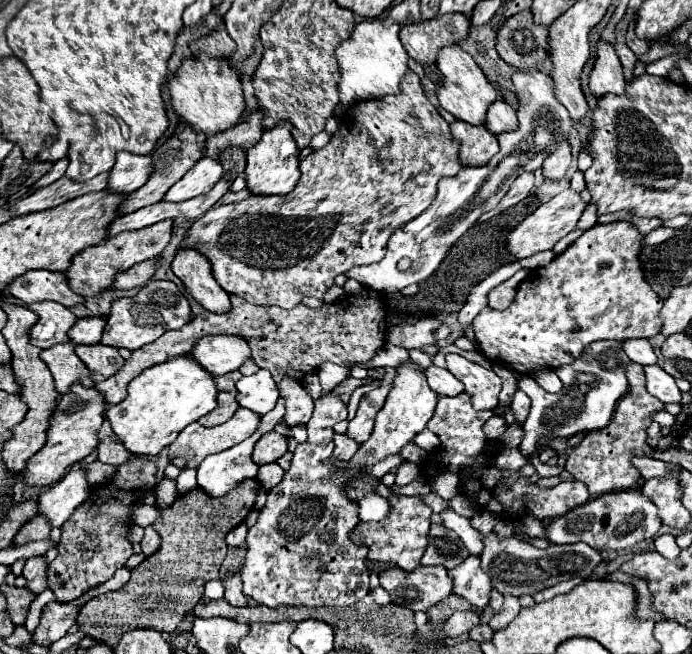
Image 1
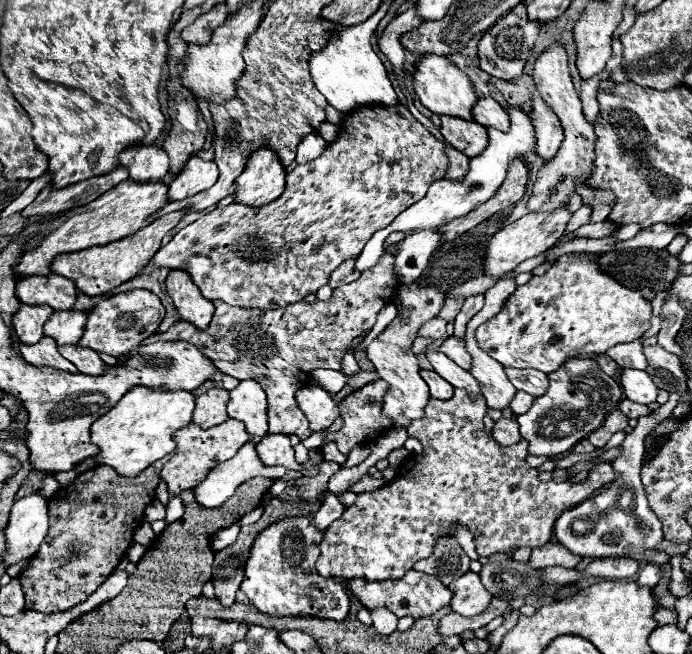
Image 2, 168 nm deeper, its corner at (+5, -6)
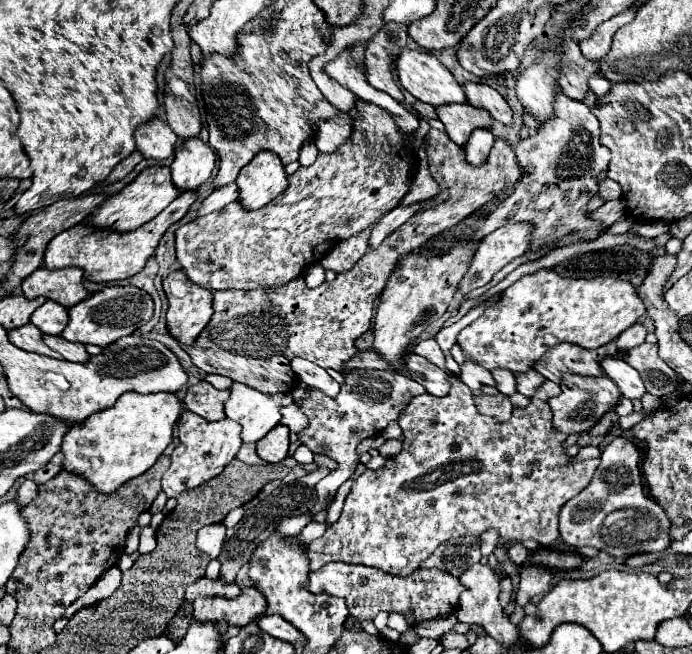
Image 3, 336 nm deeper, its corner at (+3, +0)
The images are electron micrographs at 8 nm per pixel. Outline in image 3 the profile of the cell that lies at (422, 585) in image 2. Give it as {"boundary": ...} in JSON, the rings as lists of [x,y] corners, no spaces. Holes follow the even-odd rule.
{"boundary":[[[330,562],[316,572],[308,574],[310,592],[314,594],[328,594],[328,596],[342,596],[346,600],[348,612],[356,622],[372,620],[380,610],[384,612],[400,612],[404,614],[406,622],[414,628],[420,622],[434,620],[446,616],[456,610],[458,598],[464,590],[462,582],[437,568],[418,568],[410,576],[392,576],[384,574],[376,568],[368,568],[362,564],[344,564],[344,562]]]}

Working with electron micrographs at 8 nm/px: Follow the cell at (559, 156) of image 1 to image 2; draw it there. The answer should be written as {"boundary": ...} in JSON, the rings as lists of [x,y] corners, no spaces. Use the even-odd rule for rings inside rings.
{"boundary":[[[538,94],[532,102],[532,118],[536,126],[536,154],[544,160],[552,160],[562,146],[564,134],[558,116],[550,112],[546,102],[540,100]]]}

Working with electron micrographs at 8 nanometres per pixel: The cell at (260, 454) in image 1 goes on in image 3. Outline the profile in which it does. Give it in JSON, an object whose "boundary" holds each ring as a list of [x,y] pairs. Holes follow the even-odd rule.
{"boundary":[[[278,424],[276,428],[272,428],[264,438],[260,438],[256,442],[256,454],[270,462],[270,464],[278,464],[282,462],[286,456],[288,456],[288,446],[290,446],[290,440],[288,440],[288,426],[282,426]]]}

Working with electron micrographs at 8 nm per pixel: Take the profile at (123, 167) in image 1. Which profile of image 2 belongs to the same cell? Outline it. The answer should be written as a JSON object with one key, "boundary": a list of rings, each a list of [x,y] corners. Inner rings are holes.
{"boundary":[[[158,146],[126,148],[118,160],[128,170],[130,180],[140,184],[160,182],[168,174],[168,156]]]}

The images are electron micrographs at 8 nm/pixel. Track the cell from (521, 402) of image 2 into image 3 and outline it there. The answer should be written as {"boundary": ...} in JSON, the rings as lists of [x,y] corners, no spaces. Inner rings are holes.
{"boundary":[[[534,368],[526,370],[526,372],[516,372],[516,390],[528,398],[532,398],[532,394],[536,392],[536,386],[540,386],[540,382],[544,382],[544,376],[540,372],[536,372]]]}

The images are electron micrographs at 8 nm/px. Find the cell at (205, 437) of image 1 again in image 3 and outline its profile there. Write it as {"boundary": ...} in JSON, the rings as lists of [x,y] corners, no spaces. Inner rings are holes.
{"boundary":[[[184,410],[178,418],[178,446],[170,454],[170,468],[162,476],[162,490],[168,498],[176,498],[184,490],[192,490],[202,486],[204,482],[222,474],[222,470],[230,464],[230,460],[240,450],[240,426],[236,422],[224,418],[220,422],[204,420],[188,410]]]}

